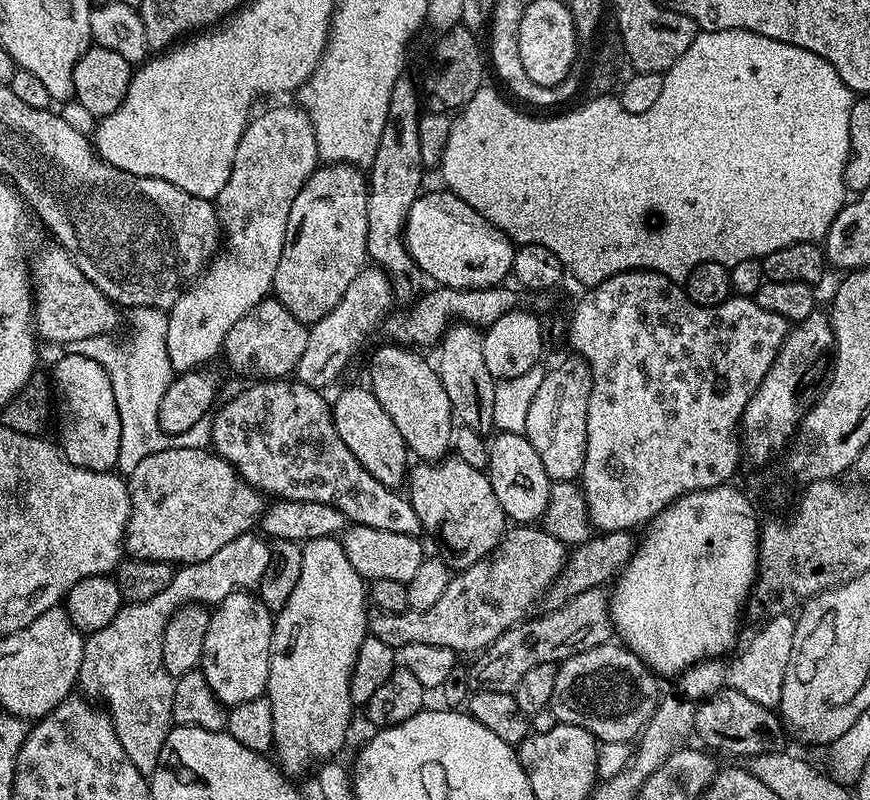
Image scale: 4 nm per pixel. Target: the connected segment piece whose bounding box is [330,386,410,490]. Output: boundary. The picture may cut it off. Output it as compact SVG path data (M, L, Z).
M367 386L344 388L337 394L336 401L331 401L330 407L338 438L346 442L350 454L354 454L354 458L358 458L363 468L378 478L378 482L390 489L399 489L410 472L410 453L402 434L398 434L398 426L394 426L390 414L382 410L382 402L374 398L372 389Z

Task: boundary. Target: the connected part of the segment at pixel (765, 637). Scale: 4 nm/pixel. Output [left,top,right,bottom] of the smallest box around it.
[730,615,796,709]

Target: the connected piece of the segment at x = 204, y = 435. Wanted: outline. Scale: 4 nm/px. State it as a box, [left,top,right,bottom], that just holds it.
[66,308,212,474]

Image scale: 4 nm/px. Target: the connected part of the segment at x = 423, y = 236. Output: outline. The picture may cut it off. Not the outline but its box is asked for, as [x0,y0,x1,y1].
[404,190,516,288]

